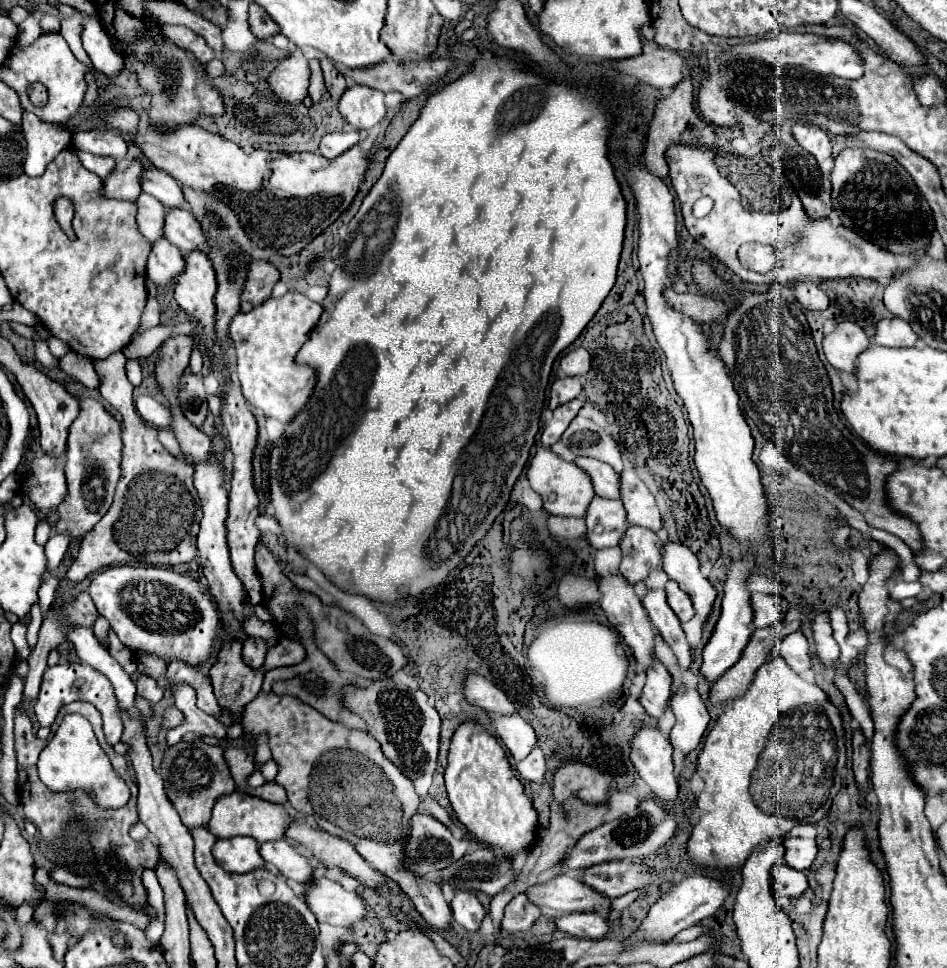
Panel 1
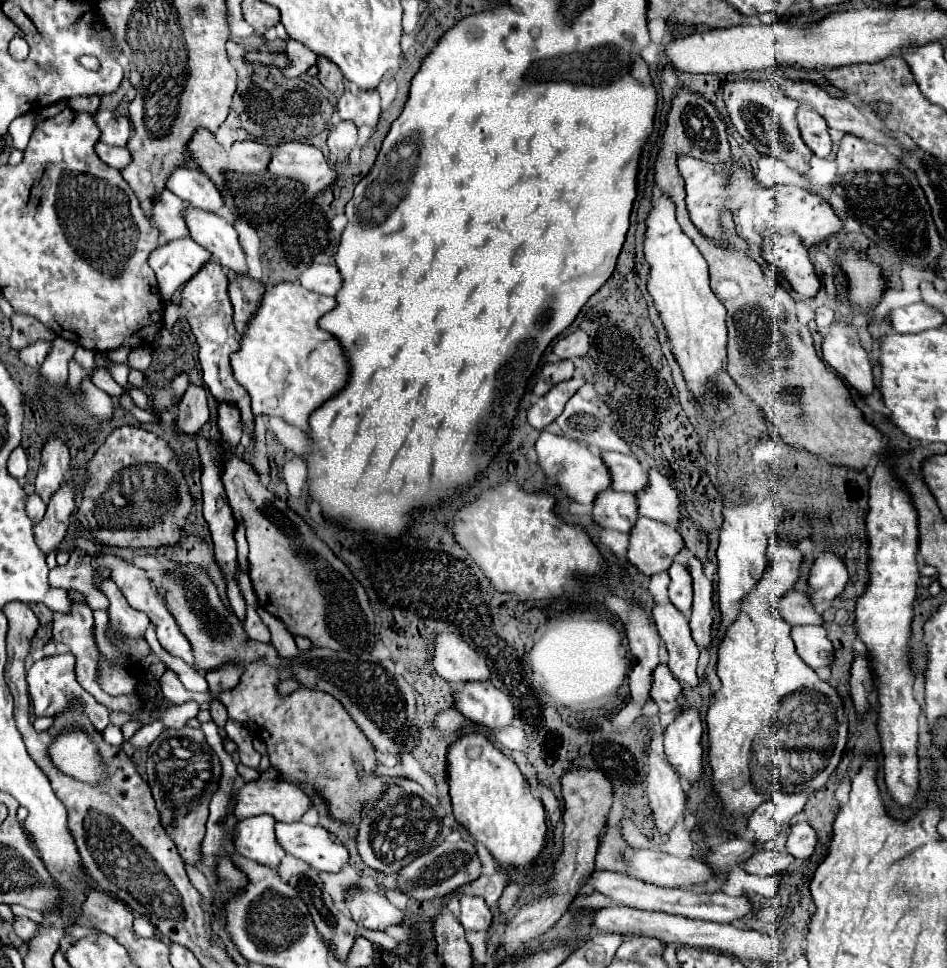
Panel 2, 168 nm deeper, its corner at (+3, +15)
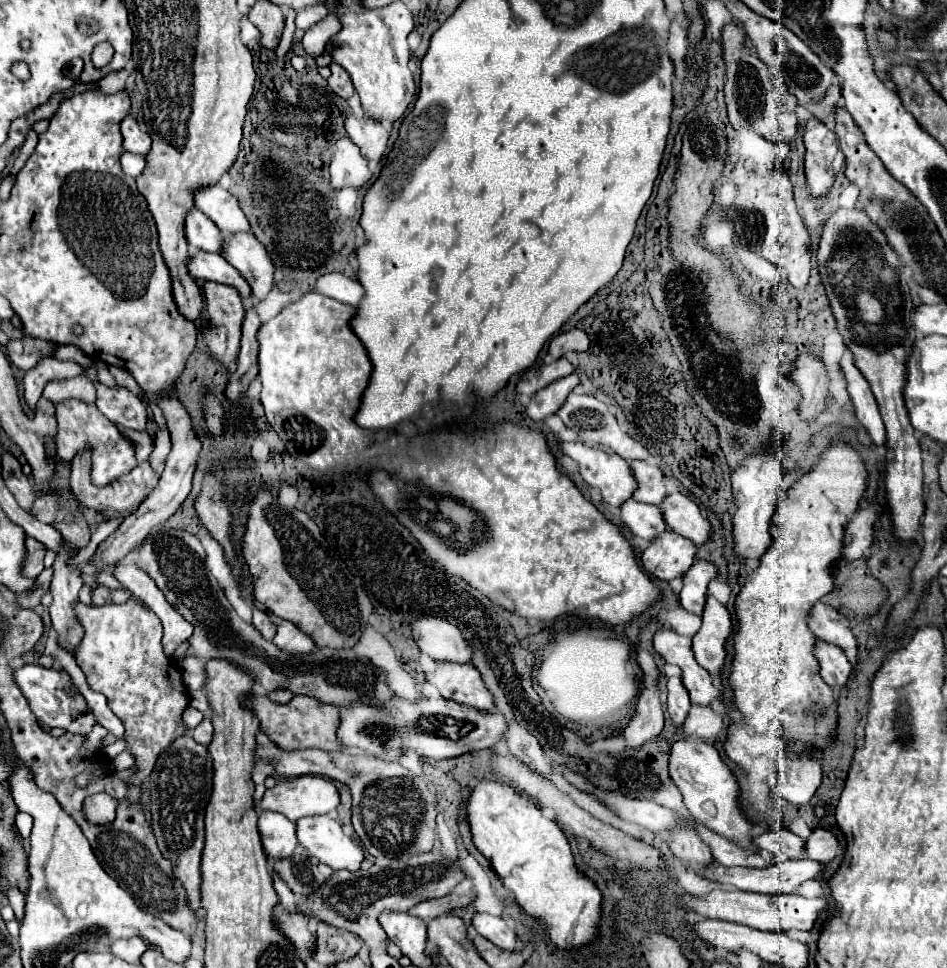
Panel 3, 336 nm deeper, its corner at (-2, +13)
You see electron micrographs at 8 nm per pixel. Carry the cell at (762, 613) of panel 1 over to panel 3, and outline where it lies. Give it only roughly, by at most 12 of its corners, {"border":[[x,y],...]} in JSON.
{"border":[[816,603],[810,629],[838,645],[852,667],[858,645],[850,623],[832,607]]}

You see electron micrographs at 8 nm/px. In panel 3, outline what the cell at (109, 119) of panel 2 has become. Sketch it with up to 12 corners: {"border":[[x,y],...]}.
{"border":[[136,119],[122,121],[124,149],[146,155],[152,139]]}

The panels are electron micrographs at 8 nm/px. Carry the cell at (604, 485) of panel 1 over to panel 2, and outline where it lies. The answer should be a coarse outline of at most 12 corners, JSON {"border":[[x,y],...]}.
{"border":[[601,453],[613,491],[637,493],[647,485],[633,455]]}

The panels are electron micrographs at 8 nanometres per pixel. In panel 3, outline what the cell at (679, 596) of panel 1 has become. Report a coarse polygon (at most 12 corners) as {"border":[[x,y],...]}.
{"border":[[698,561],[684,575],[680,605],[702,615],[706,587],[718,577],[710,561]]}

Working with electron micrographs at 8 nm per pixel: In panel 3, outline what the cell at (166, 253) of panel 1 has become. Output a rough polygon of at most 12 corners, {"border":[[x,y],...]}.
{"border":[[198,251],[188,269],[194,279],[232,285],[252,299],[246,279],[222,255]]}

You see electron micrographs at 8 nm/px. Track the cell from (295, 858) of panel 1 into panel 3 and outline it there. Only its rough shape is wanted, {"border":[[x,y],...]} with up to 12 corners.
{"border":[[328,815],[304,817],[298,843],[332,869],[358,871],[364,851]]}

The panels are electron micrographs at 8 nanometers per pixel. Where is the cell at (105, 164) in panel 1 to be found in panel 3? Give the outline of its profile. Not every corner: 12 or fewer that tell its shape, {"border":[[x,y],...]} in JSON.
{"border":[[124,153],[120,157],[122,171],[138,177],[146,167],[142,155]]}

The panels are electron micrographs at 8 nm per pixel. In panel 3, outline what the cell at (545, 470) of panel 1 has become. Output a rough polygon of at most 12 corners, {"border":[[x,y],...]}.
{"border":[[562,443],[582,479],[620,507],[636,491],[620,455],[584,443]]}

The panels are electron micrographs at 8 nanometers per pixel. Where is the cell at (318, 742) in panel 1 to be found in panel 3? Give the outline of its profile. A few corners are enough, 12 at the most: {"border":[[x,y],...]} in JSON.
{"border":[[308,695],[244,703],[278,747],[340,751],[338,707]]}

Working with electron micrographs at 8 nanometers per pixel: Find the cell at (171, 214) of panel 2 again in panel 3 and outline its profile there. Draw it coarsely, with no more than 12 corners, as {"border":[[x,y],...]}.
{"border":[[198,209],[186,217],[188,243],[222,253],[224,235]]}

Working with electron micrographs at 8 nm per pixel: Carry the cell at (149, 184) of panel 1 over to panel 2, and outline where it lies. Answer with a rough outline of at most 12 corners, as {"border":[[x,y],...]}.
{"border":[[177,167],[165,187],[205,211],[223,205],[209,177],[193,167]]}

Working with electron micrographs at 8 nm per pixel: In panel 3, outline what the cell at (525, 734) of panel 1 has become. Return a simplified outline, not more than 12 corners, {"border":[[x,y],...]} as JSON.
{"border":[[434,661],[426,679],[444,699],[494,711],[470,663]]}

